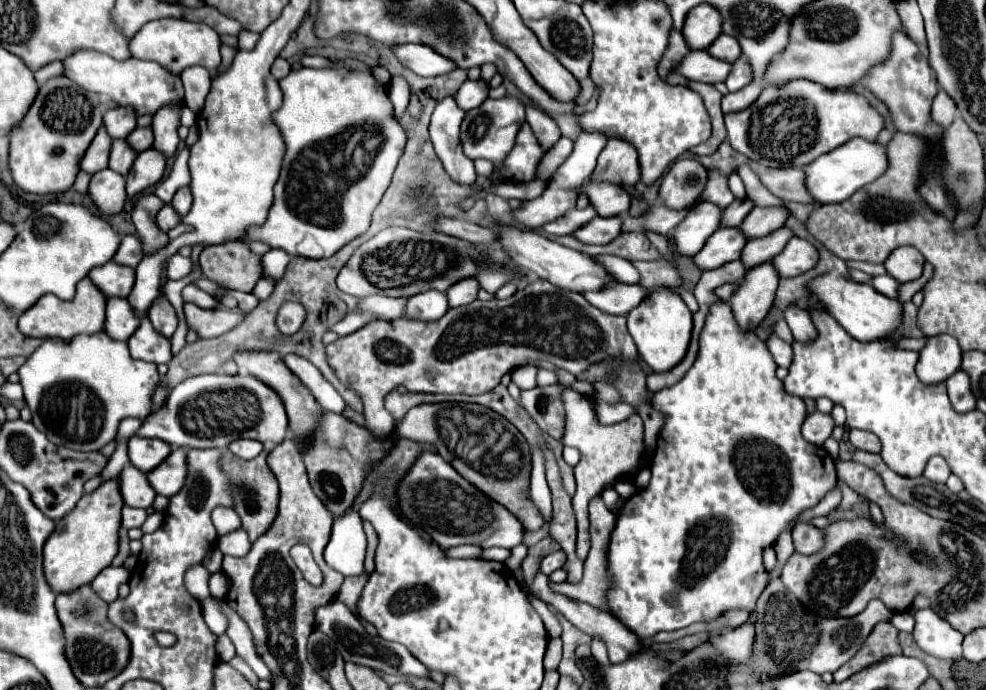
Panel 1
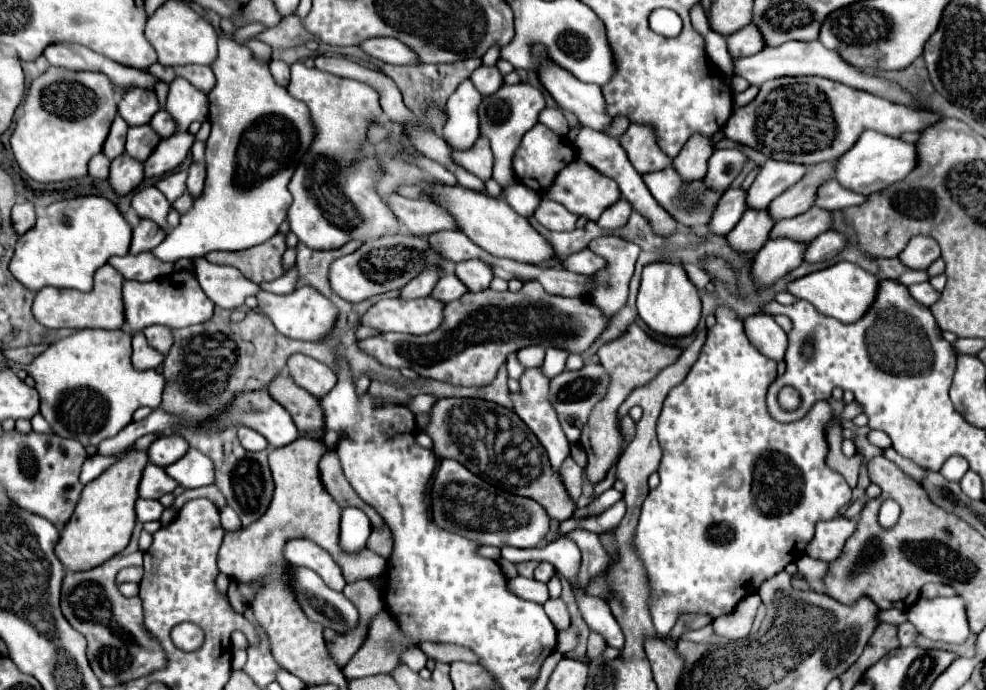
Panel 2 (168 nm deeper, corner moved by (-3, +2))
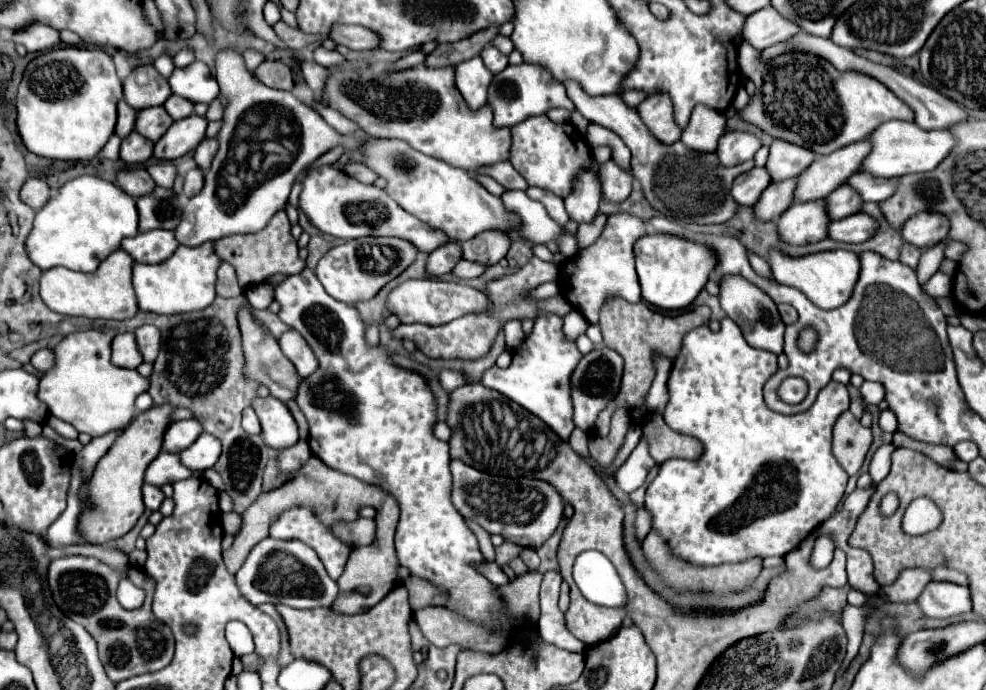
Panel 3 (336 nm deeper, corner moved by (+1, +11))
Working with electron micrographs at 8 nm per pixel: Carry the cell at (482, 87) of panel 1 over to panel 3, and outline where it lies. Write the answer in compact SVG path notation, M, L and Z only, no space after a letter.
M494 46L484 48L480 56L482 56L484 64L488 66L488 70L490 70L492 74L498 74L498 72L502 72L502 70L508 66L508 56L504 56L504 54L502 54L498 48L494 48Z

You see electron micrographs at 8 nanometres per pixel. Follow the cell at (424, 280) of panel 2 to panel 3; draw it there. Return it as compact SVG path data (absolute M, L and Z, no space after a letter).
M448 242L442 244L440 248L436 248L430 256L428 256L428 272L432 276L442 276L452 272L454 264L458 264L458 260L462 258L462 246L460 242Z

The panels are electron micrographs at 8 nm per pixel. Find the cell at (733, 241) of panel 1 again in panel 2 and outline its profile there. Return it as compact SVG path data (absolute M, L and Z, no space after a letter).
M748 209L742 215L742 221L738 221L738 225L726 235L726 241L738 253L758 253L768 241L772 225L774 221L766 213L766 209Z

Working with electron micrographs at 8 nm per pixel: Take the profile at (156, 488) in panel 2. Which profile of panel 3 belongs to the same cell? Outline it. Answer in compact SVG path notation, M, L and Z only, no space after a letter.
M160 452L158 458L146 470L146 482L156 486L174 484L190 476L192 476L192 470L180 462L180 454L170 454L170 452Z

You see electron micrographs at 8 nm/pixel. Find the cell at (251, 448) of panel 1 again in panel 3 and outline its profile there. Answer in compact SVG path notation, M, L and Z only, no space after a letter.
M246 408L246 410L244 410L242 428L244 428L248 434L260 434L260 420L258 420L254 408Z

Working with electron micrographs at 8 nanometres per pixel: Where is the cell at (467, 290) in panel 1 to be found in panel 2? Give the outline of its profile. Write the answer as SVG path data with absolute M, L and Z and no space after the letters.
M478 259L458 263L454 273L466 285L466 289L470 293L478 293L478 291L486 289L490 285L490 281L492 281L490 267L486 263L482 263L482 261L478 261Z

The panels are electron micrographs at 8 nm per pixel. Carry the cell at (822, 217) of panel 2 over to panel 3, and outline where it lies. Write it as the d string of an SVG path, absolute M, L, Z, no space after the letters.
M842 184L828 196L828 212L832 220L852 216L860 212L860 206L862 206L862 198L858 196L858 192L854 192L854 188L850 188L850 184Z

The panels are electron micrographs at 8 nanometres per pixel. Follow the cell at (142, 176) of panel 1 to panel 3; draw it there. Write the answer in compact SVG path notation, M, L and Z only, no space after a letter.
M196 114L176 120L168 128L168 132L156 142L154 156L160 160L174 160L184 156L186 152L194 150L200 144L200 140L206 134L206 126L208 126L208 120Z

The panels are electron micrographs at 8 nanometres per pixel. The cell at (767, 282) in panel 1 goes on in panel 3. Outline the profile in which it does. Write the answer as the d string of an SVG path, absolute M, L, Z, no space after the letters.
M826 198L810 202L794 202L780 218L778 232L784 242L790 244L812 244L826 238L830 216Z

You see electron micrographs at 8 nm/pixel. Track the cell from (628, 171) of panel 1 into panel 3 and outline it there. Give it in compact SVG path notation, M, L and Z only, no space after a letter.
M658 92L658 94L650 94L640 106L638 112L644 120L644 124L648 126L648 130L664 144L672 144L676 140L680 140L680 126L674 120L674 106L670 96L666 96L666 92Z

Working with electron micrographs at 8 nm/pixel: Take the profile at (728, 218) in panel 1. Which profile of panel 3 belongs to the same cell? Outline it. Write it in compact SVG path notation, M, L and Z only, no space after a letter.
M774 140L770 146L770 158L766 168L772 176L772 182L788 180L798 176L804 168L814 162L816 154L808 148L798 148L796 144L786 144L786 140Z

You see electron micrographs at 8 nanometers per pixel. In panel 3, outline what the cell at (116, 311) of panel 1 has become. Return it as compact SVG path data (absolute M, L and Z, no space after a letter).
M214 242L190 248L180 244L176 252L162 264L134 264L134 290L138 296L138 306L144 312L154 314L182 314L194 312L210 306L216 296L216 272L222 258L214 252Z

